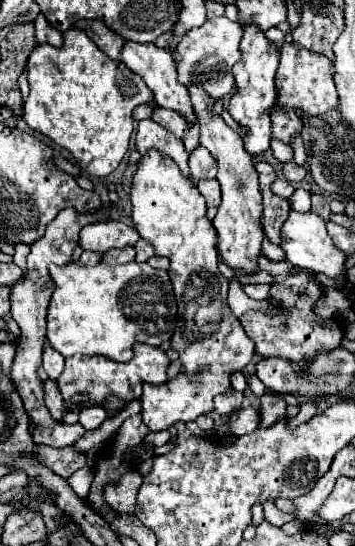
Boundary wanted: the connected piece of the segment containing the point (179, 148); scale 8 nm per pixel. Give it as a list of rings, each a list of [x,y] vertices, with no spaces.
[[[144,119],[138,123],[138,131],[136,131],[136,151],[140,153],[140,157],[144,157],[150,149],[160,151],[162,155],[170,157],[182,171],[184,177],[192,177],[190,169],[188,169],[188,153],[182,145],[182,141],[178,137],[174,137],[174,133],[166,131],[162,125],[158,125],[152,119]]]

